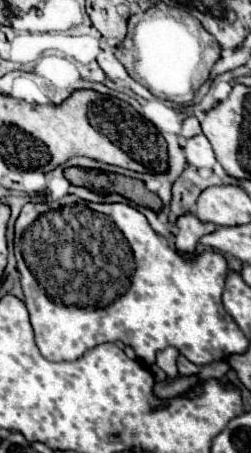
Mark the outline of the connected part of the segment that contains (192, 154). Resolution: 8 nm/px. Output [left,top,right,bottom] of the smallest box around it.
[185,134,215,168]

